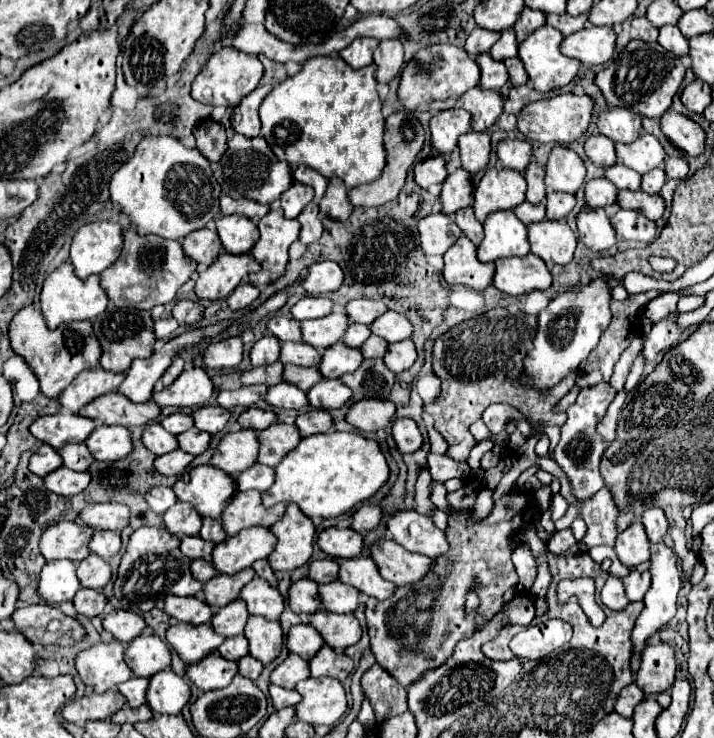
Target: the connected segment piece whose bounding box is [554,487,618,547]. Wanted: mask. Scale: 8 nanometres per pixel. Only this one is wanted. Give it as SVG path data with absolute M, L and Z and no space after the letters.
M602 487L594 497L586 499L582 503L576 501L574 505L570 505L566 515L554 523L556 529L570 527L578 515L582 515L584 523L588 525L588 533L584 539L588 547L594 547L594 545L614 547L614 541L618 535L618 527L616 527L618 509L614 507L608 487Z

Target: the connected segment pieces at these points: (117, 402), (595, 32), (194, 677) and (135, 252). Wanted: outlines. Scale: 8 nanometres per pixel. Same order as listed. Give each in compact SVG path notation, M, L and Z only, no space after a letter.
M114 391L88 403L80 415L94 419L98 425L122 425L128 429L145 426L160 417L160 405L154 401L132 403L122 393Z
M586 27L562 41L560 51L586 65L604 65L616 49L616 33L612 27Z
M218 651L206 655L198 663L186 667L188 679L202 691L214 691L226 687L238 675L238 663L222 659Z
M134 227L124 233L124 247L114 265L110 265L100 275L100 285L106 295L116 303L116 307L152 309L156 305L166 305L176 297L176 291L196 273L196 261L192 261L178 241L158 239L156 235L140 237Z

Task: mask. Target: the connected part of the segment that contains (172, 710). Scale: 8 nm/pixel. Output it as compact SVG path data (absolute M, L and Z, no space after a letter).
M172 669L160 671L150 679L146 703L154 713L178 715L190 701L190 687Z

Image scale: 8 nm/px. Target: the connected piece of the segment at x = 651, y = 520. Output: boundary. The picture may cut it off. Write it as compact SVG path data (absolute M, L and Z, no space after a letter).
M652 507L650 511L646 511L646 515L642 515L642 523L646 527L648 539L650 543L662 543L666 533L668 533L668 521L662 509Z

